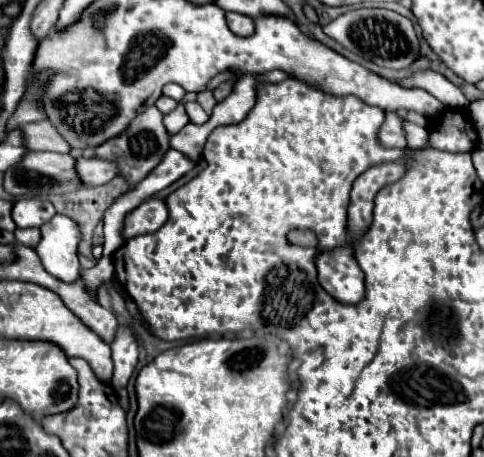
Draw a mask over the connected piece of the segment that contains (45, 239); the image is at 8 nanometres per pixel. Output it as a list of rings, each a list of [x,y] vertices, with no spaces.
[[[55,215],[49,223],[41,227],[41,241],[37,243],[35,251],[47,273],[65,283],[77,283],[81,277],[77,245],[77,223],[65,215]]]

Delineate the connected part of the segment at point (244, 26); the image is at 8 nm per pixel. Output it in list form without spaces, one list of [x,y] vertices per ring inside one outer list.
[[[225,13],[225,19],[227,19],[229,29],[231,29],[235,35],[239,35],[239,37],[249,37],[249,35],[253,35],[253,31],[255,31],[253,19],[247,17],[247,15],[241,15],[241,13]]]

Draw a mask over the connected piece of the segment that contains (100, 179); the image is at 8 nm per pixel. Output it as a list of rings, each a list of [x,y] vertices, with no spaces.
[[[79,157],[75,161],[75,171],[83,185],[93,187],[93,185],[103,185],[103,183],[111,181],[117,173],[117,167],[113,167],[113,163],[105,163],[103,159],[97,159],[97,157],[91,157],[91,159]]]

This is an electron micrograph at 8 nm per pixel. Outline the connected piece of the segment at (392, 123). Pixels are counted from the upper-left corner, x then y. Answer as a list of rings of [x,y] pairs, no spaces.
[[[389,111],[385,123],[379,131],[379,139],[381,139],[381,143],[385,143],[385,147],[407,147],[403,117]]]

